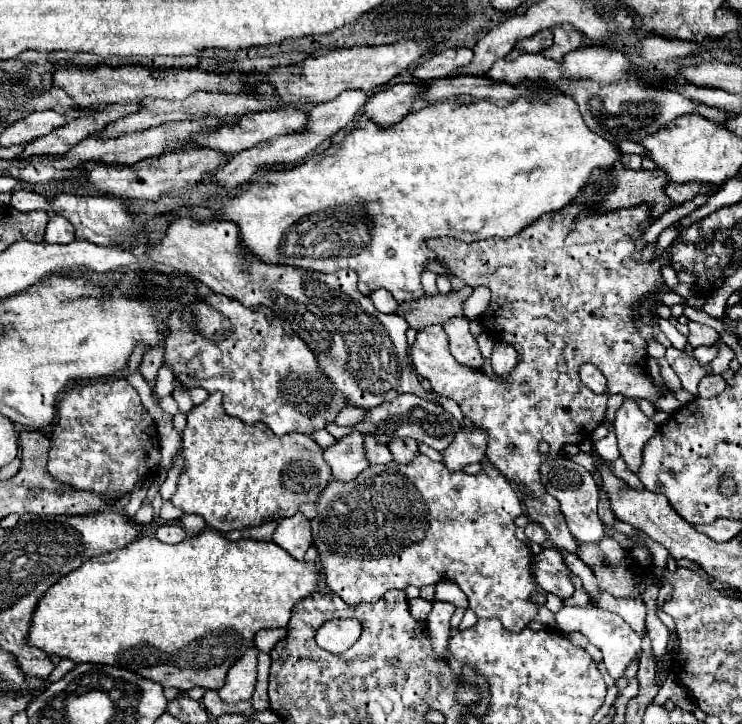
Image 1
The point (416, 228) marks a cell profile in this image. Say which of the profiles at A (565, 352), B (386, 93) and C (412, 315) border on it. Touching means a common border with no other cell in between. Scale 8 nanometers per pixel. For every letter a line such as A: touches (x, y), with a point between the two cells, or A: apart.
A: touches (487, 237)
B: touches (391, 125)
C: touches (413, 299)

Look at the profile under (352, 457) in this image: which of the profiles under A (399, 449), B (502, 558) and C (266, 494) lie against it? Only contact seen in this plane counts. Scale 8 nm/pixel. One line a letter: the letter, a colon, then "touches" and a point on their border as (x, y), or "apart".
A: apart
B: touches (351, 479)
C: touches (327, 464)

